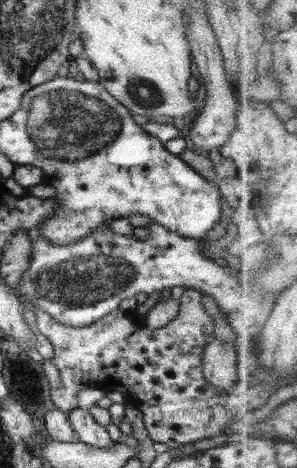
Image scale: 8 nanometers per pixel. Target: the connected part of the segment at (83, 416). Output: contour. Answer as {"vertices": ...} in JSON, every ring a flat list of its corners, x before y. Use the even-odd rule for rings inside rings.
{"vertices":[[77,406,67,413,79,441,102,449,110,449,113,446,115,442,110,437,110,432,105,426,97,424,94,416,87,409]]}

